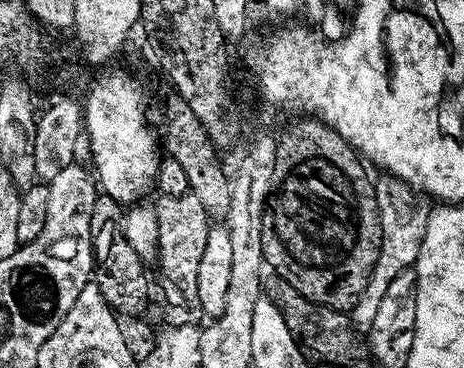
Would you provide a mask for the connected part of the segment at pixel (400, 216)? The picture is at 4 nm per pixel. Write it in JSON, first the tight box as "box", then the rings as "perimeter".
{"box":[349,173,429,333],"perimeter":[[[383,173],[380,176],[380,179],[374,180],[374,185],[381,221],[381,253],[377,253],[377,265],[373,265],[373,273],[369,277],[369,285],[365,285],[365,293],[357,297],[357,305],[349,312],[351,322],[360,333],[371,330],[373,317],[376,316],[377,308],[385,298],[393,277],[397,277],[397,273],[414,268],[417,257],[421,253],[421,241],[425,241],[429,214],[429,207],[422,203],[424,200],[420,192],[414,191],[408,183],[401,181],[396,175]]]}

